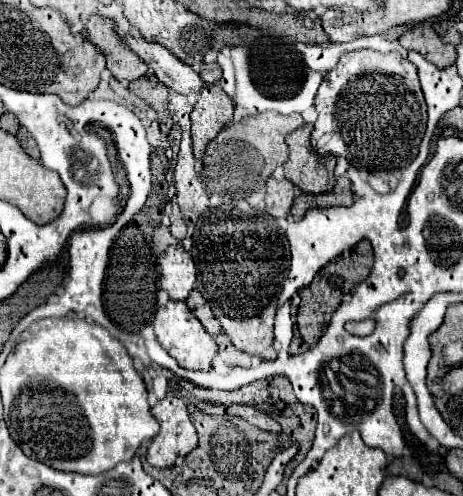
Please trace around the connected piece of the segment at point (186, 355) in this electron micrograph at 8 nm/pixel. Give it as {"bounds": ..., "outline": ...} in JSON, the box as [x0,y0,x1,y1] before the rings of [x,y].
{"bounds":[153,300,219,370],"outline":[[[169,300],[165,306],[161,306],[155,314],[153,328],[159,344],[177,360],[179,366],[187,370],[209,370],[213,366],[213,358],[219,350],[217,342],[205,332],[203,324],[193,316],[193,312],[187,308],[185,302]]]}

